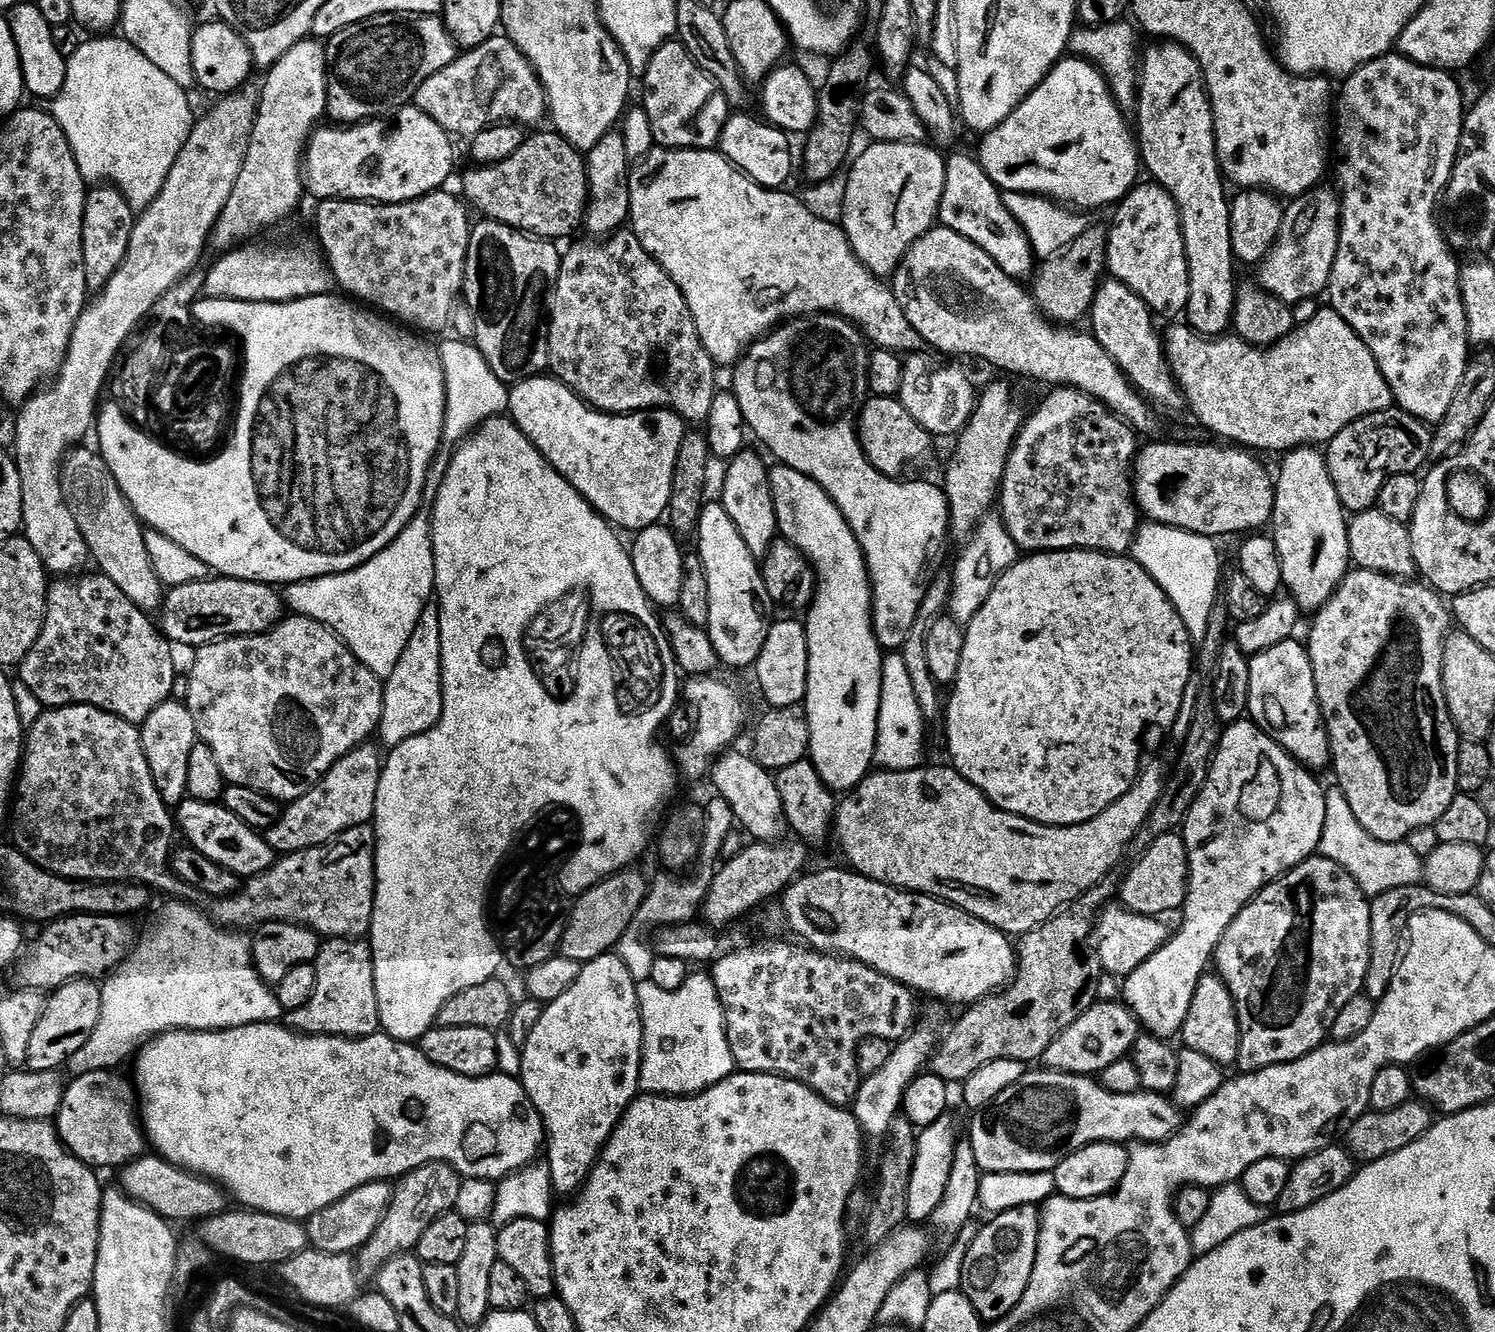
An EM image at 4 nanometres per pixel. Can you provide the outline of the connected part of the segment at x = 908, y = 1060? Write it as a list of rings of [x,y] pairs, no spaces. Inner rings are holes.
[[[919,1028],[910,1032],[893,1047],[890,1062],[886,1062],[882,1070],[878,1070],[873,1076],[863,1077],[860,1090],[856,1093],[854,1111],[865,1137],[887,1137],[891,1133],[893,1119],[901,1111],[904,1103],[904,1092],[912,1079],[929,1067],[932,1054],[936,1051],[938,1036],[928,1028]]]

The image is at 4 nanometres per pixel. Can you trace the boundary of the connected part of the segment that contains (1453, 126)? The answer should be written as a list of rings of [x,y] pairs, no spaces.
[[[1389,54],[1386,56],[1379,56],[1377,60],[1371,60],[1368,64],[1363,64],[1357,72],[1352,73],[1343,81],[1344,89],[1339,89],[1338,92],[1338,107],[1334,112],[1334,156],[1340,161],[1335,161],[1334,172],[1336,168],[1336,176],[1340,179],[1340,188],[1338,187],[1339,195],[1342,197],[1342,211],[1340,213],[1340,245],[1338,246],[1338,254],[1334,258],[1334,270],[1332,271],[1332,277],[1328,283],[1328,290],[1326,293],[1327,299],[1330,301],[1331,308],[1344,319],[1349,326],[1358,334],[1358,338],[1362,338],[1364,345],[1370,350],[1370,354],[1374,354],[1374,358],[1378,362],[1378,370],[1382,370],[1382,378],[1386,378],[1386,382],[1390,386],[1392,391],[1393,401],[1398,405],[1398,408],[1404,412],[1408,412],[1414,418],[1424,421],[1429,426],[1435,426],[1440,423],[1442,418],[1446,418],[1446,410],[1450,410],[1450,406],[1454,402],[1454,394],[1458,394],[1458,386],[1462,382],[1462,378],[1466,374],[1468,369],[1468,361],[1470,359],[1470,341],[1468,339],[1468,323],[1466,322],[1466,306],[1464,305],[1464,299],[1462,298],[1462,290],[1460,289],[1460,269],[1462,267],[1461,261],[1458,259],[1457,253],[1454,251],[1451,244],[1448,242],[1445,229],[1442,227],[1442,220],[1436,217],[1436,203],[1441,203],[1442,197],[1448,191],[1448,183],[1452,177],[1452,171],[1456,165],[1456,158],[1460,155],[1460,135],[1464,132],[1464,118],[1466,115],[1466,103],[1464,104],[1464,96],[1460,93],[1460,88],[1456,85],[1456,80],[1451,71],[1441,70],[1439,68],[1427,68],[1421,64],[1415,64],[1412,60],[1409,60],[1407,56],[1403,54]]]

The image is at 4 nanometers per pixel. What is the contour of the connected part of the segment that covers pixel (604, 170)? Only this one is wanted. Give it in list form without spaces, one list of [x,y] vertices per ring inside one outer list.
[[[620,130],[608,132],[598,146],[591,148],[586,154],[588,166],[588,215],[585,216],[583,227],[588,228],[589,237],[607,238],[615,236],[629,223],[630,210],[630,159],[626,152],[626,142]]]

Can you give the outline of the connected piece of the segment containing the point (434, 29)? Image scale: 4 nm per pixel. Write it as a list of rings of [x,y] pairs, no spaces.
[[[389,14],[386,16],[376,16],[372,20],[364,20],[361,24],[352,24],[346,30],[342,30],[337,36],[331,37],[326,44],[330,57],[330,71],[328,74],[328,110],[327,115],[333,116],[335,123],[340,126],[355,126],[365,122],[371,122],[377,118],[387,117],[389,114],[395,113],[397,110],[407,108],[415,101],[416,91],[422,86],[422,82],[426,82],[426,78],[430,78],[434,74],[438,74],[438,70],[442,70],[446,66],[450,66],[456,61],[458,55],[458,45],[456,39],[448,32],[443,19],[439,15],[435,16],[414,16],[411,14]]]

